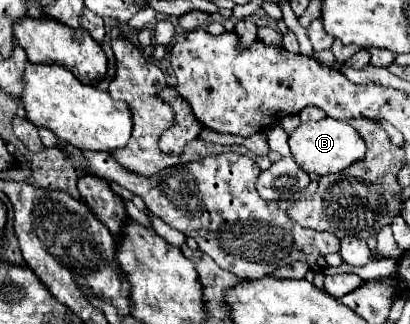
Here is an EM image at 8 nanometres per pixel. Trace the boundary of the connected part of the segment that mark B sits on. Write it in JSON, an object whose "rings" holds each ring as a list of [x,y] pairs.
{"rings":[[[321,119],[321,121],[307,121],[299,123],[291,133],[289,133],[289,149],[295,159],[295,163],[307,171],[307,173],[317,173],[317,175],[329,175],[329,173],[339,173],[345,167],[349,167],[353,161],[361,159],[365,155],[365,143],[359,137],[359,133],[343,121],[337,119]]]}

